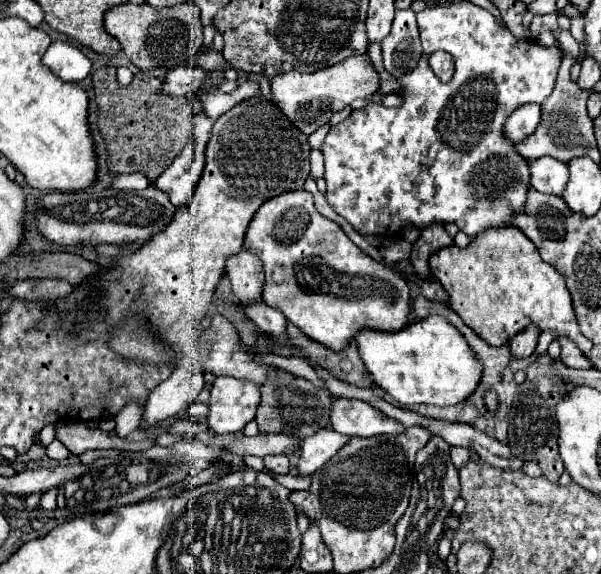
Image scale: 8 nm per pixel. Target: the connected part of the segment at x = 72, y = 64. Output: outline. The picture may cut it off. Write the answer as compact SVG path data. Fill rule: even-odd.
M56 41L46 49L42 57L42 65L46 65L56 77L68 83L82 81L92 67L90 59L78 47L62 41Z

